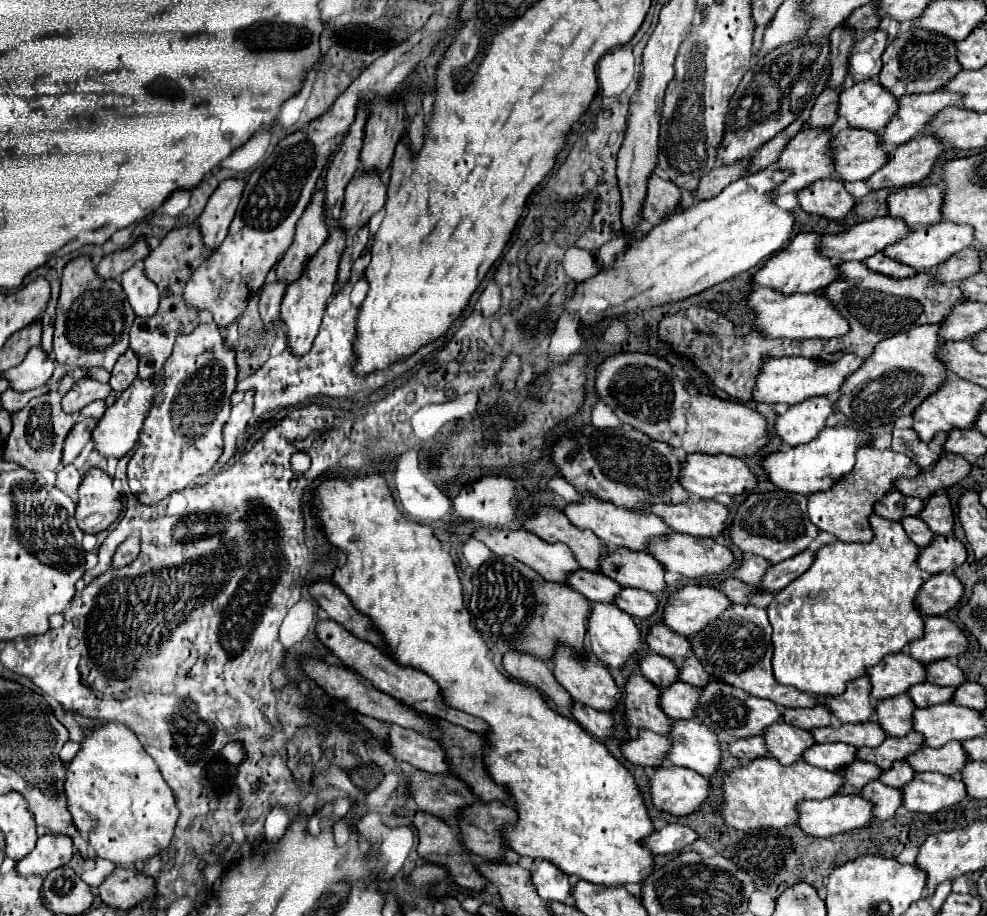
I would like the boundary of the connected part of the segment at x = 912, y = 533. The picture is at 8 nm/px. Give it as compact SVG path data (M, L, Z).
M911 517L911 519L903 519L903 527L907 531L907 535L919 545L919 547L927 547L935 533L925 525L925 521L921 517Z

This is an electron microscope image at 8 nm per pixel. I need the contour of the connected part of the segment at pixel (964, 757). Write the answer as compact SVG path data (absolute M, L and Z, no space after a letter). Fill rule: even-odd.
M951 741L939 749L925 747L923 751L917 751L907 759L911 767L915 767L919 773L923 771L939 771L943 775L959 775L963 767L969 763L969 755L965 753L963 745L959 741Z

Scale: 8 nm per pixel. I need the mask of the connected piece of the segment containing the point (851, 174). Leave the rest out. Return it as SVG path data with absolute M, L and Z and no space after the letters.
M847 127L835 135L835 143L831 143L831 147L835 151L835 175L843 181L869 179L889 159L889 149L883 147L881 137L875 131L867 131L867 129Z

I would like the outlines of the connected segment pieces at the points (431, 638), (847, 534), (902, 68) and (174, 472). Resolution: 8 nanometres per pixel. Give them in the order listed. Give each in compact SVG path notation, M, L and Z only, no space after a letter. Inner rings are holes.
M381 475L323 481L315 499L315 513L323 523L327 539L347 553L347 563L333 575L335 583L353 599L355 607L367 611L367 615L379 623L391 657L401 665L433 675L439 687L443 687L451 707L459 707L491 723L495 735L485 735L489 739L487 769L497 783L503 783L507 791L515 795L519 811L519 823L511 827L511 847L515 847L519 855L551 861L567 875L577 875L595 885L621 887L627 883L643 883L653 873L655 861L653 853L643 847L641 841L647 839L655 827L635 777L603 743L589 737L577 721L555 713L537 689L511 681L495 669L493 661L489 661L489 649L473 629L471 615L463 605L455 563L451 555L443 551L431 527L413 523L397 511Z
M863 447L863 451L859 451L857 455L855 475L851 475L847 483L839 483L839 487L833 487L831 491L821 491L819 495L809 495L811 523L815 523L821 531L839 537L841 541L867 543L873 539L869 517L873 515L875 503L881 501L893 489L897 479L917 477L919 473L921 467L903 453L895 453L891 449L879 451L875 447Z
M907 23L883 53L881 83L883 87L889 87L889 91L895 97L903 97L911 93L929 93L949 83L961 69L963 67L957 61L957 43L953 39L939 35L935 31L911 27Z
M221 335L211 347L185 363L165 363L163 389L155 395L139 443L127 463L131 493L143 505L155 505L173 491L183 491L195 477L215 465L223 451L223 427L231 413L235 383L235 349Z

